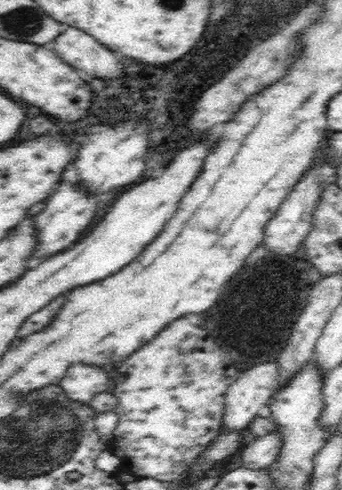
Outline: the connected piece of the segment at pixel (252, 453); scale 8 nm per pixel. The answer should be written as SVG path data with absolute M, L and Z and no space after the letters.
M273 429L267 435L258 437L248 444L241 454L241 466L249 469L264 469L274 465L281 446L283 437L277 429Z

